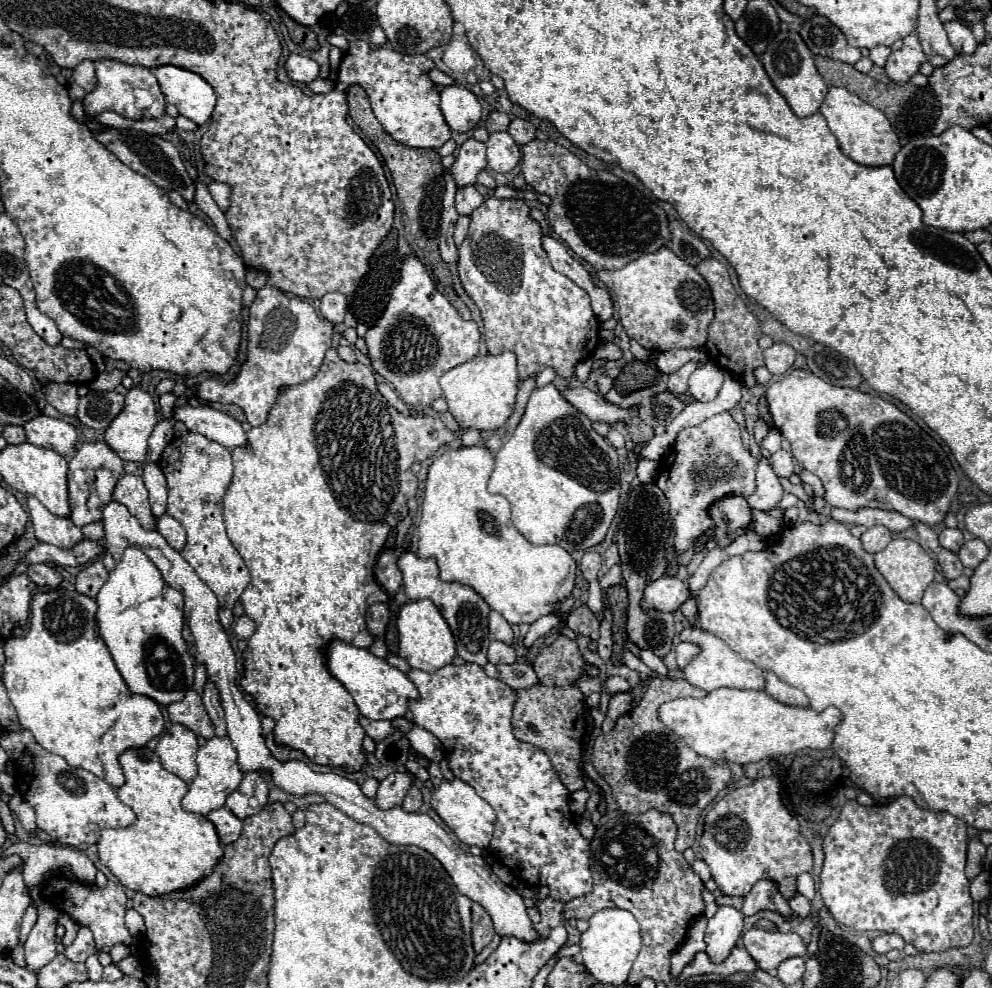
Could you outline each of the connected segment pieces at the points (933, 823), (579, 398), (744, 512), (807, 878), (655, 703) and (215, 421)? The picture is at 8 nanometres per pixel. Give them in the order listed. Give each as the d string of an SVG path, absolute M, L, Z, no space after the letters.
M900 796L880 806L846 802L838 820L824 838L824 866L820 894L836 922L860 932L896 932L920 952L944 952L968 946L974 936L970 882L964 876L966 824L950 812L932 812L916 806L910 796Z
M570 388L564 392L564 398L584 412L592 422L606 422L606 424L640 424L640 414L636 406L620 408L612 402L608 402L598 392L592 392L588 388Z
M726 496L708 510L714 520L714 538L718 546L728 546L736 536L750 530L752 514L744 496Z
M804 872L804 874L800 874L798 878L796 878L796 886L798 886L798 892L800 894L804 894L808 900L812 900L814 898L814 880L812 880L812 874L808 874L808 872Z
M654 676L642 700L622 714L608 734L596 738L592 764L610 784L612 796L622 812L640 814L654 808L670 814L678 828L676 850L684 852L694 844L696 824L702 810L732 782L734 774L730 770L732 764L714 764L704 756L696 756L696 752L692 752L674 732L668 732L668 728L660 724L656 708L680 696L706 696L706 692L688 684L684 678L670 680L666 676Z
M182 404L174 410L174 420L184 422L190 432L204 434L230 450L246 444L246 432L242 430L240 422L216 408Z

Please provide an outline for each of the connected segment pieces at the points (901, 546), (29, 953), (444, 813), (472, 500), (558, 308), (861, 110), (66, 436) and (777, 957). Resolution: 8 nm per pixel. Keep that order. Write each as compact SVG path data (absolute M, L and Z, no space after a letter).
M894 538L884 550L874 554L874 562L876 568L880 570L880 574L888 580L890 588L908 602L920 602L920 596L924 594L924 588L934 580L934 560L930 558L930 554L914 540L906 540L906 538Z
M44 900L42 904L38 904L38 922L32 928L32 934L28 936L24 950L26 950L26 968L30 972L40 970L42 966L46 966L48 962L54 960L56 956L56 918L60 912L56 912L56 908L52 908L52 904L48 904L48 900Z
M444 780L432 794L432 808L436 810L436 814L448 824L448 828L452 828L452 832L456 834L456 838L462 842L462 844L468 844L468 846L478 846L482 850L488 848L490 840L492 840L492 830L494 830L494 820L496 820L496 814L494 814L494 808L482 800L476 790L462 782L462 780Z
M486 446L446 448L442 456L434 458L428 468L426 488L422 498L422 512L418 524L418 556L432 556L440 564L440 580L460 580L476 588L488 606L500 612L510 624L532 624L540 616L554 612L554 606L570 596L576 578L574 558L556 544L530 544L510 520L510 504L500 494L488 492L488 478L494 468L494 454Z
M488 198L470 216L470 230L458 252L458 274L464 290L476 302L484 320L484 338L490 354L498 350L514 350L518 356L520 380L542 372L546 366L554 368L558 376L572 376L574 366L592 356L598 346L598 320L590 308L590 296L576 286L568 276L554 272L542 244L540 224L530 218L530 208L524 200Z
M832 86L820 106L820 112L828 120L832 134L838 138L840 148L854 162L864 166L890 166L894 162L896 152L900 150L900 142L896 132L892 130L888 118L878 108L862 102L856 94L846 88Z
M38 414L32 420L24 422L22 428L24 428L26 440L30 444L42 446L42 448L52 448L52 450L60 452L62 456L70 456L78 442L76 428L60 418L50 418L50 416Z
M748 930L742 934L742 944L748 954L754 958L758 968L772 970L782 960L792 956L804 956L806 944L798 934L782 934L782 932L766 932L766 930Z

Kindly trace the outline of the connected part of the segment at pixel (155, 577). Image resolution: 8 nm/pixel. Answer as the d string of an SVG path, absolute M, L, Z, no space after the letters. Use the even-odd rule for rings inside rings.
M128 546L122 560L108 574L106 584L100 588L96 604L98 634L106 642L116 668L126 680L130 692L150 696L164 706L180 702L184 698L184 692L192 688L194 680L194 660L188 654L188 646L182 638L182 594L164 582L160 570L140 548ZM156 644L172 648L174 654L160 660L156 656L156 660L152 660L150 654Z

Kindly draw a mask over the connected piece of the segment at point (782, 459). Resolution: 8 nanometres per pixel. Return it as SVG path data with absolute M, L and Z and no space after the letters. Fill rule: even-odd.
M778 450L776 454L772 454L772 466L774 466L774 472L778 476L788 478L794 472L794 458L786 450Z

